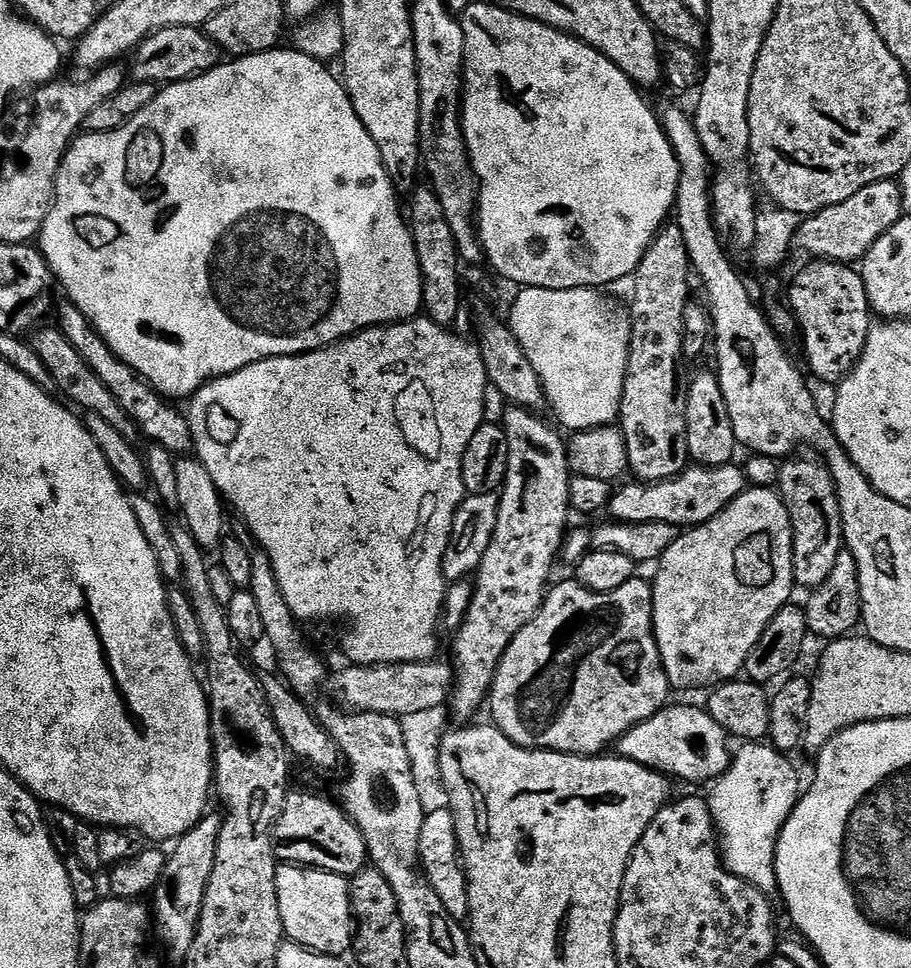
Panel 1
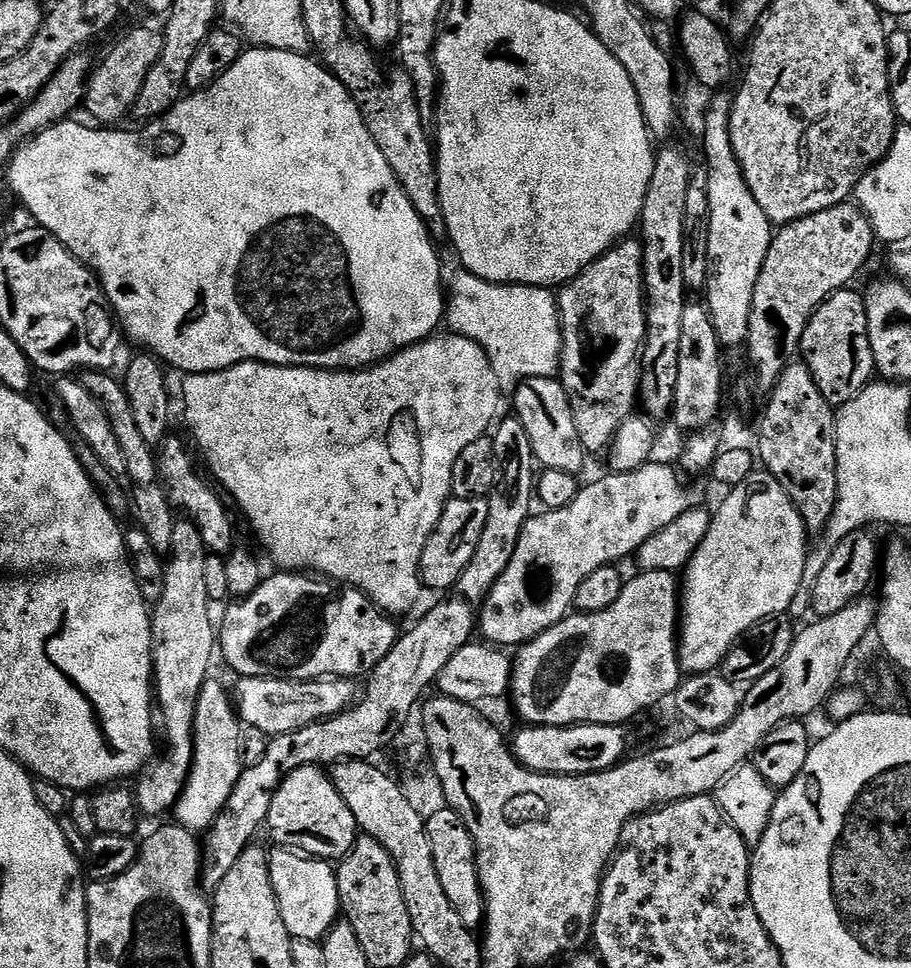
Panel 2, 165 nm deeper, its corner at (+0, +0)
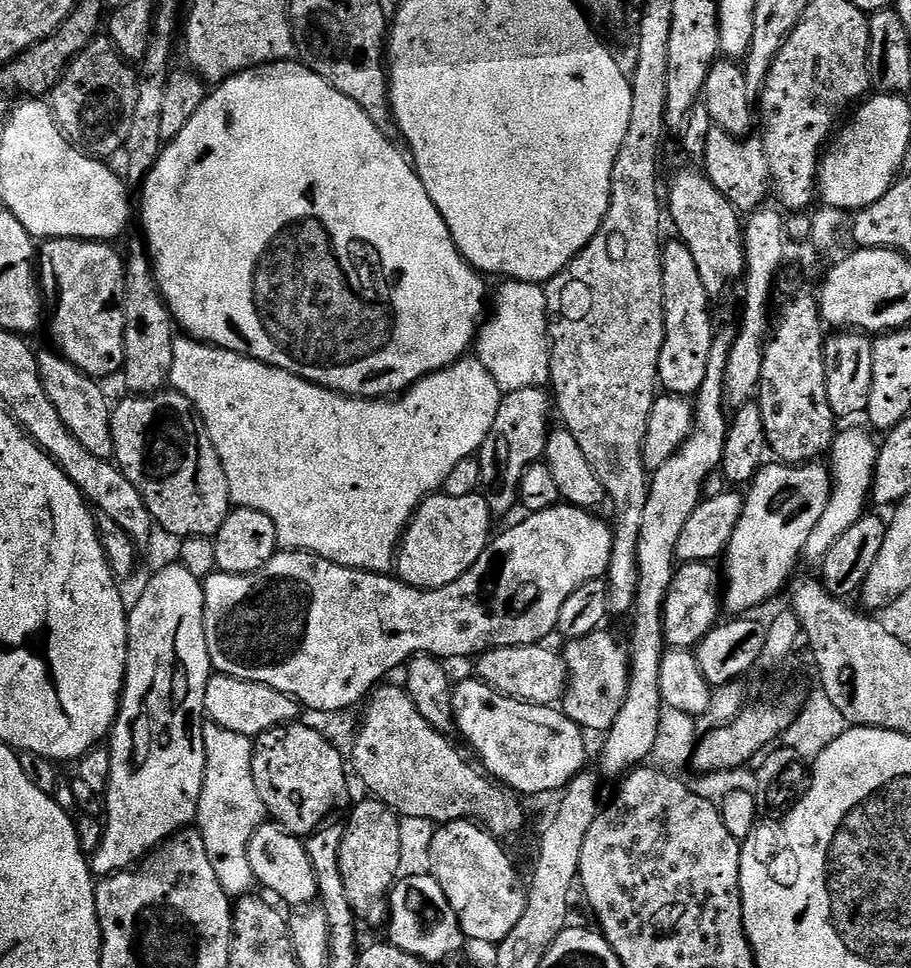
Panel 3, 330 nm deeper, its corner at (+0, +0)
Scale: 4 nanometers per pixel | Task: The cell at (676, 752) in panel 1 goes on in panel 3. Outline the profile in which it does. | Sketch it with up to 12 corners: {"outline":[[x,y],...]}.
{"outline":[[479,678],[454,728],[493,781],[559,793],[585,771],[585,729]]}

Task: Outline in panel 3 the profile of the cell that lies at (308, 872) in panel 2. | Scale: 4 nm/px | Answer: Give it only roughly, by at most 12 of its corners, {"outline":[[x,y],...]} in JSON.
{"outline":[[275,822],[248,843],[257,885],[292,906],[319,897],[304,840]]}

